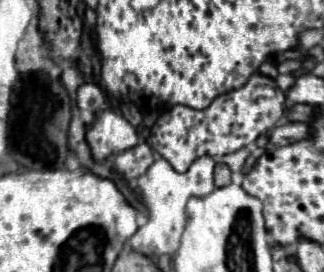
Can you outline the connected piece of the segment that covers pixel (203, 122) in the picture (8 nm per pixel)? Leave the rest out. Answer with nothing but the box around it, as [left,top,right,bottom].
[150,73,286,173]

